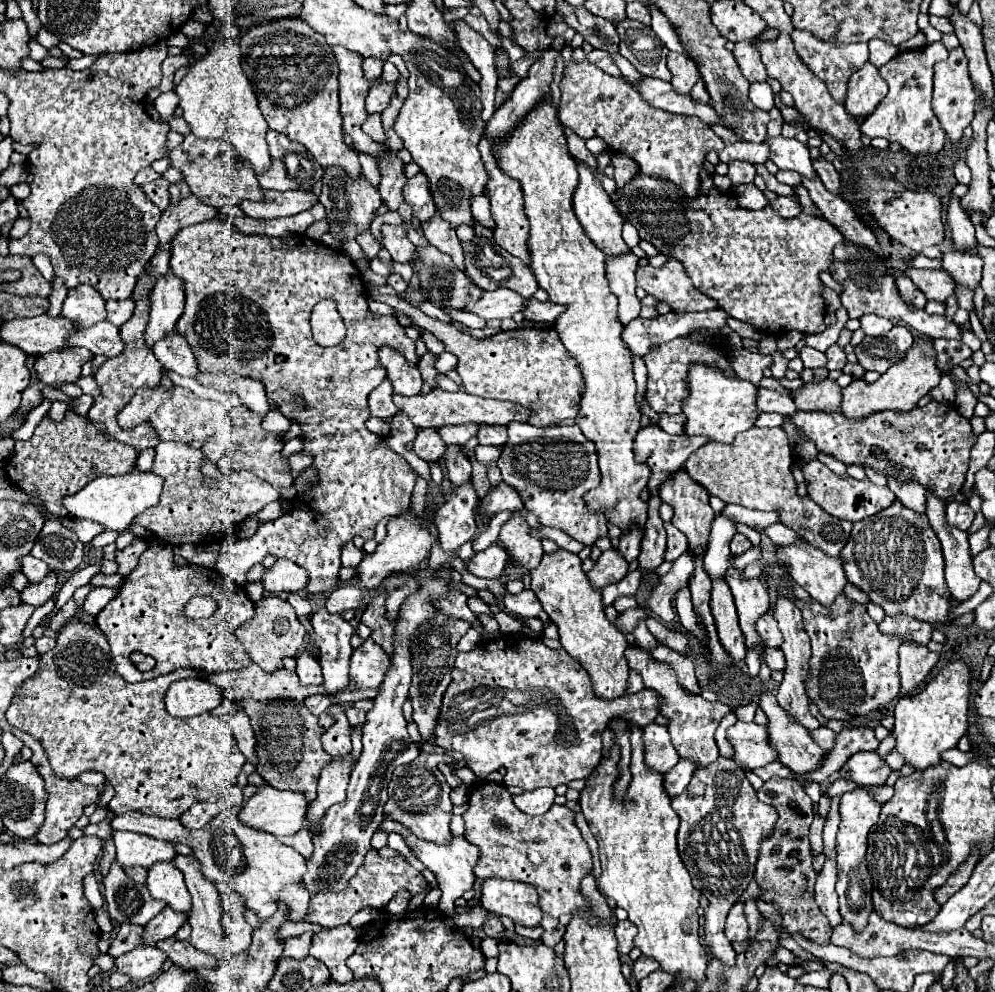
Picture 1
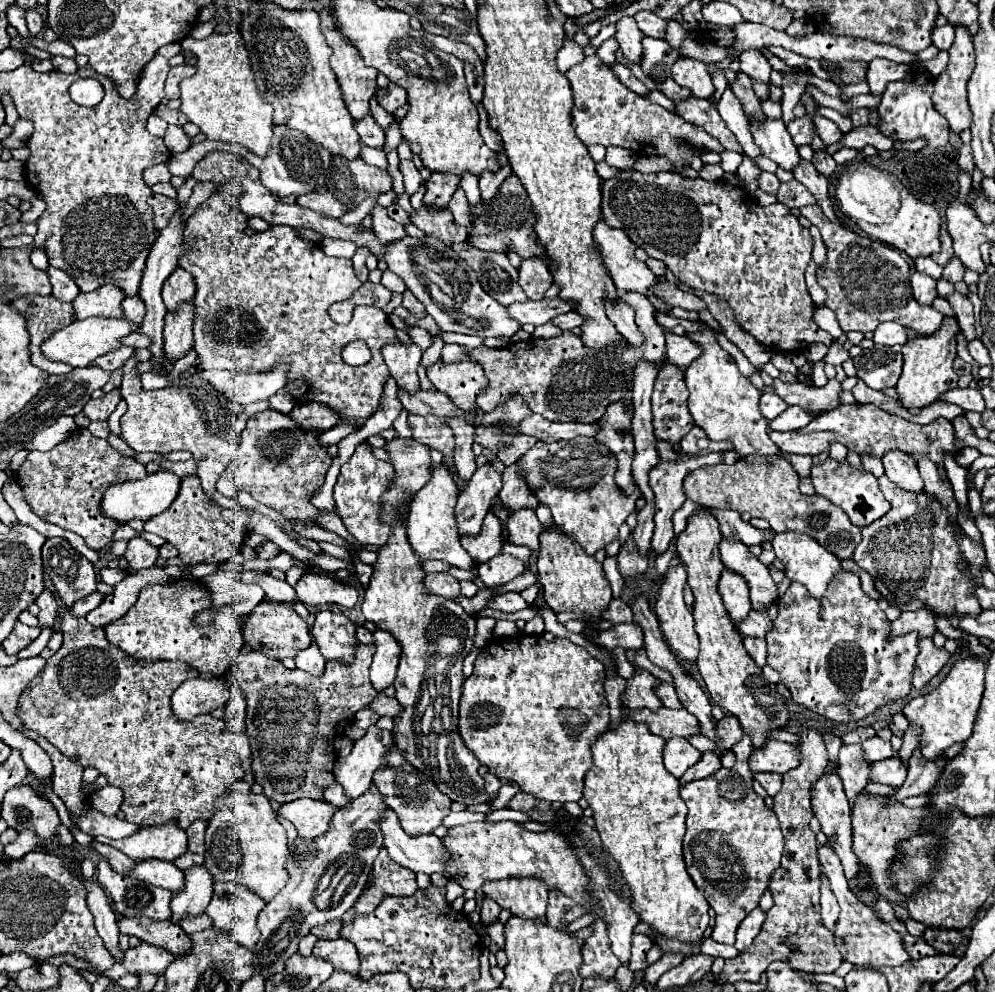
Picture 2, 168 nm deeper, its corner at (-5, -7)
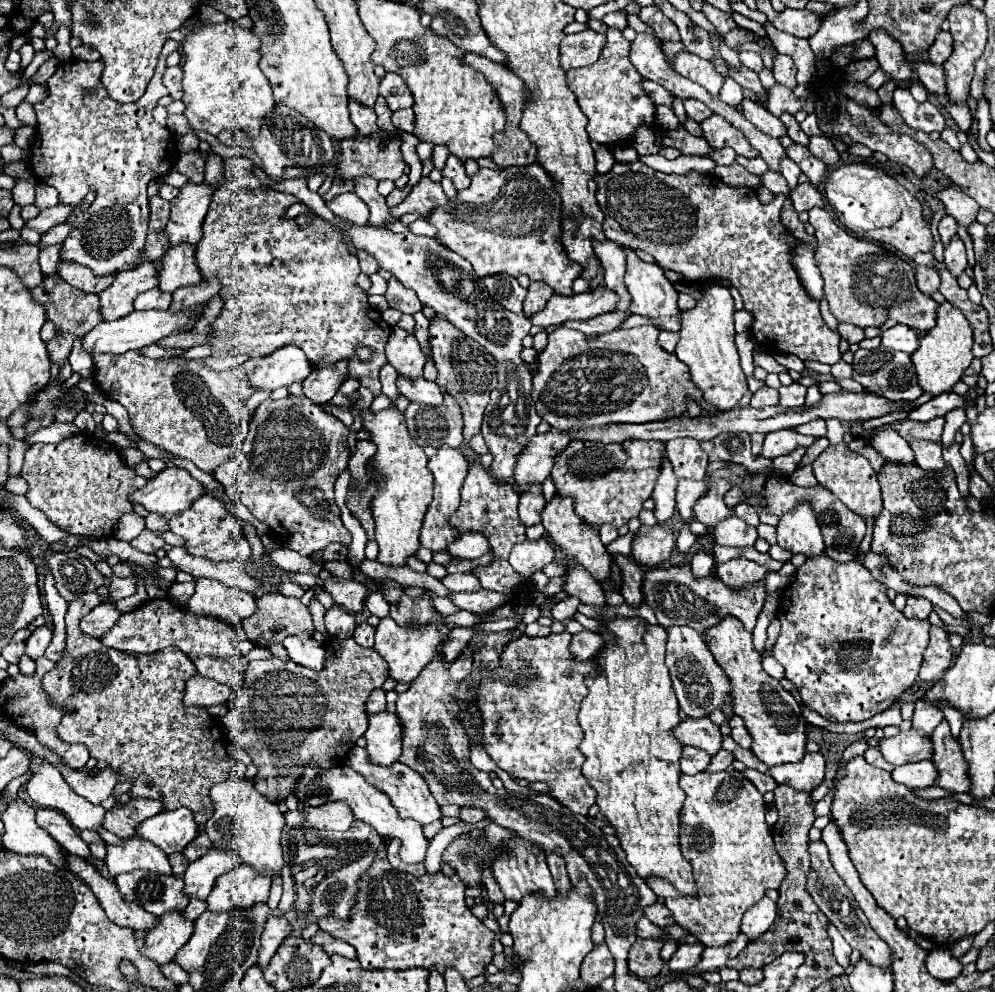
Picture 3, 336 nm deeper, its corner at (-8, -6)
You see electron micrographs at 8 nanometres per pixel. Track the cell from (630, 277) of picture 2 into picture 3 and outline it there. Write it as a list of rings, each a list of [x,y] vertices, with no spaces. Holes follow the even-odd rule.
[[[626,250],[628,254],[628,264],[626,264],[626,278],[624,284],[630,292],[632,304],[630,304],[630,314],[640,314],[652,320],[652,324],[658,330],[668,330],[668,332],[678,332],[678,316],[680,310],[676,306],[678,292],[670,284],[670,280],[664,276],[664,270],[658,268],[658,264],[644,264],[634,250]]]

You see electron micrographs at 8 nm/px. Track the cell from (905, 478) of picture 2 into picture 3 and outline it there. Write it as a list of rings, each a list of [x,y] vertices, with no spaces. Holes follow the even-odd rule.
[[[876,428],[868,434],[868,440],[886,460],[894,460],[902,464],[914,462],[914,452],[910,444],[902,440],[902,436],[898,436],[898,432],[894,432],[892,428]]]

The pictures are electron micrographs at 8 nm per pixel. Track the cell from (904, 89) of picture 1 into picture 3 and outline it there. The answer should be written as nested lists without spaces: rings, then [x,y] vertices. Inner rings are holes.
[[[896,88],[894,90],[894,108],[902,114],[904,122],[922,132],[942,132],[944,130],[944,116],[942,112],[930,102],[916,102],[908,90]]]

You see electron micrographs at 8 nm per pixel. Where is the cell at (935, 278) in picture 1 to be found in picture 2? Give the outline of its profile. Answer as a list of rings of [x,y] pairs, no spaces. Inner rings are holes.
[[[953,257],[953,259],[945,265],[941,279],[949,281],[949,283],[957,283],[957,281],[963,281],[963,273],[965,273],[963,265],[959,265],[959,261]]]

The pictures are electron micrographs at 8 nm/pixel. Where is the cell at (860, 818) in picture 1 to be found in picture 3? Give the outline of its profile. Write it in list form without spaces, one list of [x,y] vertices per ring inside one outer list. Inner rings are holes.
[[[942,720],[932,732],[934,756],[932,762],[938,768],[938,786],[952,792],[970,792],[970,776],[960,742],[950,734],[950,726]]]

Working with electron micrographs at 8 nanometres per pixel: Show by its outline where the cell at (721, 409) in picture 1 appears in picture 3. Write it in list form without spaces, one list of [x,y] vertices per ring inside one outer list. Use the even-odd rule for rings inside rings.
[[[708,284],[696,306],[680,314],[680,340],[676,344],[676,356],[690,368],[690,376],[706,396],[706,402],[714,404],[718,410],[734,408],[748,390],[734,334],[734,300],[730,290],[722,284]]]

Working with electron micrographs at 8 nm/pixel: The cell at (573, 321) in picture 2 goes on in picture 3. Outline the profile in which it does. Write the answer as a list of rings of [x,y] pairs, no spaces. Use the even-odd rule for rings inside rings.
[[[612,312],[612,314],[602,314],[596,316],[594,320],[570,320],[566,326],[572,330],[578,330],[582,334],[604,334],[604,332],[612,332],[616,328],[620,328],[620,324],[628,318],[626,312]]]

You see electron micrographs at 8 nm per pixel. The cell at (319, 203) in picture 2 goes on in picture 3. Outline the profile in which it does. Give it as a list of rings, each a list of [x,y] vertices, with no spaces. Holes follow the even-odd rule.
[[[346,192],[346,194],[336,196],[332,202],[328,202],[328,206],[336,216],[356,222],[356,224],[366,224],[368,216],[370,216],[366,202],[362,202],[358,196],[354,196],[354,192]]]

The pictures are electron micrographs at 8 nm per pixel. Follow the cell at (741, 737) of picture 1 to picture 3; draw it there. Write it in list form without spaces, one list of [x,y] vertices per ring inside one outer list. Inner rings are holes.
[[[820,752],[806,754],[798,764],[780,764],[778,768],[770,768],[768,774],[778,784],[788,784],[798,792],[812,792],[824,780],[824,758]]]

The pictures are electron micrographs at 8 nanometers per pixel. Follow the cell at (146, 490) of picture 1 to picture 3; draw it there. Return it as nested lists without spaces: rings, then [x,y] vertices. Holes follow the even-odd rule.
[[[166,468],[144,488],[136,490],[130,500],[140,502],[148,512],[178,514],[188,510],[204,492],[206,488],[194,480],[188,470]]]

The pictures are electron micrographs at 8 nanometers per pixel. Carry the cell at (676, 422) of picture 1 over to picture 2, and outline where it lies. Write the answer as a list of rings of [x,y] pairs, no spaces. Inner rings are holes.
[[[697,425],[679,441],[679,447],[685,453],[711,453],[711,451],[727,451],[727,449],[731,449],[731,445],[727,445],[727,441],[711,443],[707,439],[707,435]]]

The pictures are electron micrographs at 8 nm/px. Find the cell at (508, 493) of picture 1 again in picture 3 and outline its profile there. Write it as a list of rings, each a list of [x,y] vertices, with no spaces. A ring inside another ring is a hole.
[[[554,428],[532,436],[532,440],[526,442],[526,448],[514,470],[516,488],[522,490],[526,484],[542,484],[554,466],[556,454],[560,454],[566,444],[570,444],[570,436]]]

